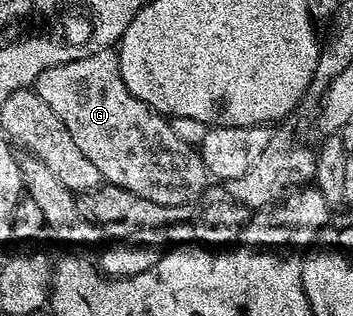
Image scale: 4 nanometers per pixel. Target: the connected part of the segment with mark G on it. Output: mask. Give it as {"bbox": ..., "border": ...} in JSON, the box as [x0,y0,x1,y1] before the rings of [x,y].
{"bbox":[32,50,208,207],"border":[[[91,50],[83,59],[44,69],[44,73],[40,73],[32,87],[40,98],[52,105],[56,117],[60,117],[68,133],[72,133],[72,141],[80,145],[80,153],[84,153],[84,157],[88,157],[88,161],[96,165],[105,182],[120,189],[128,189],[136,193],[136,197],[156,201],[156,205],[173,207],[193,204],[193,199],[205,189],[208,176],[197,146],[193,142],[189,143],[173,127],[175,124],[167,116],[153,111],[147,103],[130,92],[128,85],[124,83],[124,77],[120,75],[117,50]]]}

